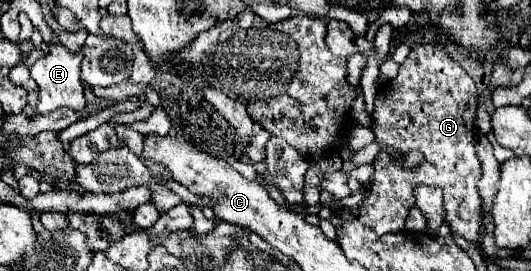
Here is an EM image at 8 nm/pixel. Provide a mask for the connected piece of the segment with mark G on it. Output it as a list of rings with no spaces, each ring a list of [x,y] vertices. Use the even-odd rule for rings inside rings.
[[[430,43],[414,45],[406,61],[400,65],[398,75],[390,85],[382,85],[376,95],[376,107],[372,111],[374,143],[384,149],[392,147],[402,153],[402,159],[392,157],[388,151],[380,151],[374,159],[374,181],[370,193],[360,205],[358,219],[374,229],[378,235],[404,231],[408,211],[414,207],[414,189],[418,185],[434,185],[444,191],[444,223],[452,233],[476,243],[482,243],[482,199],[476,183],[482,177],[480,161],[474,141],[474,119],[478,109],[476,83],[468,73],[450,59],[440,47]],[[408,151],[422,151],[424,161],[414,167],[406,167]]]

